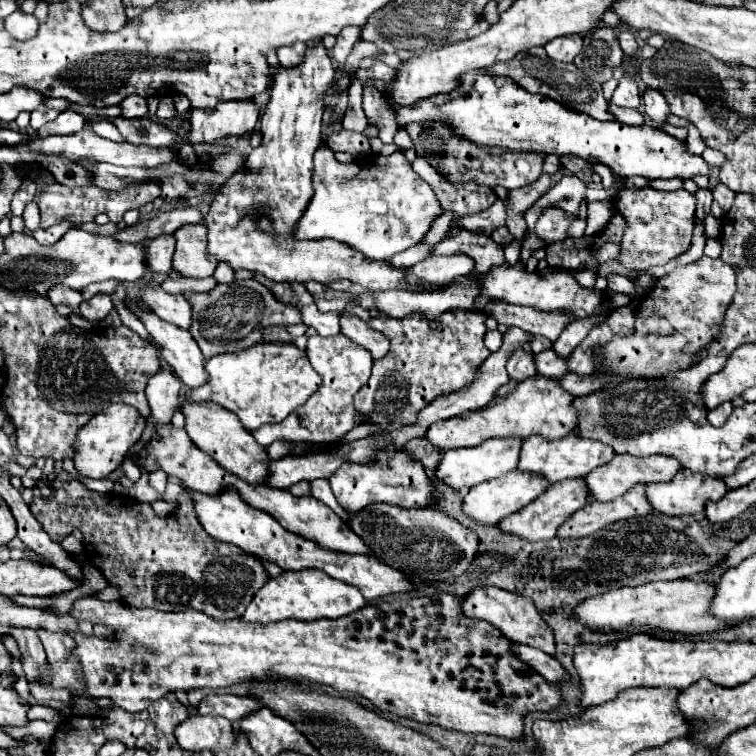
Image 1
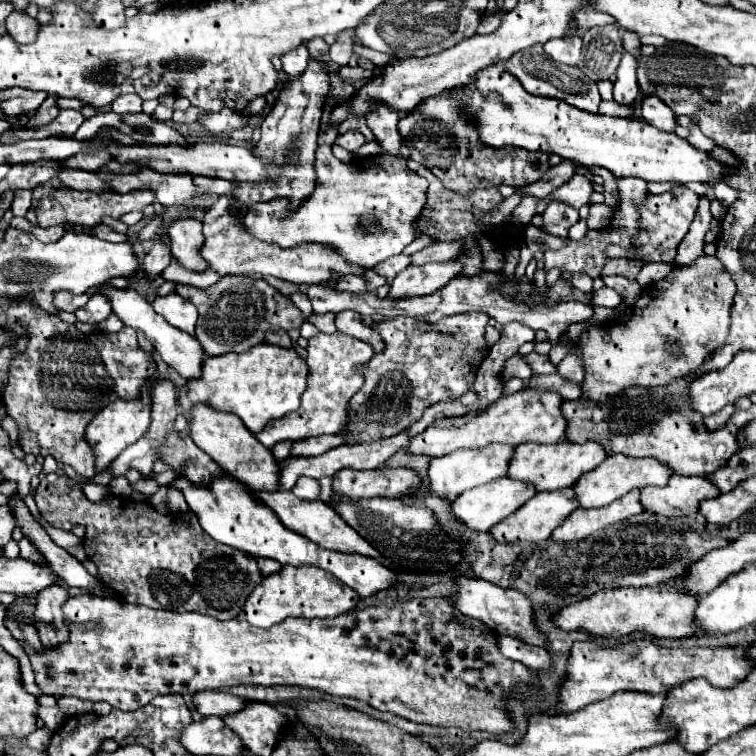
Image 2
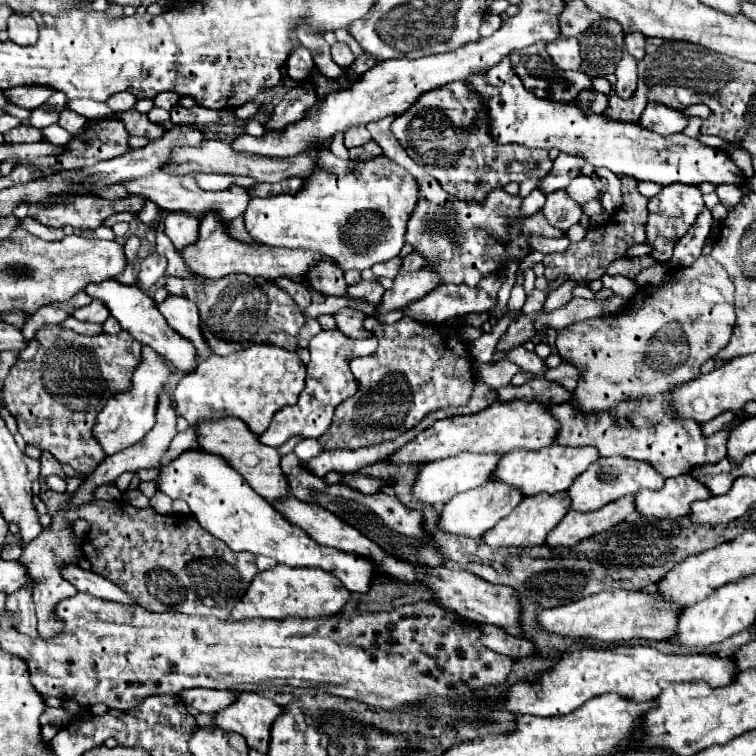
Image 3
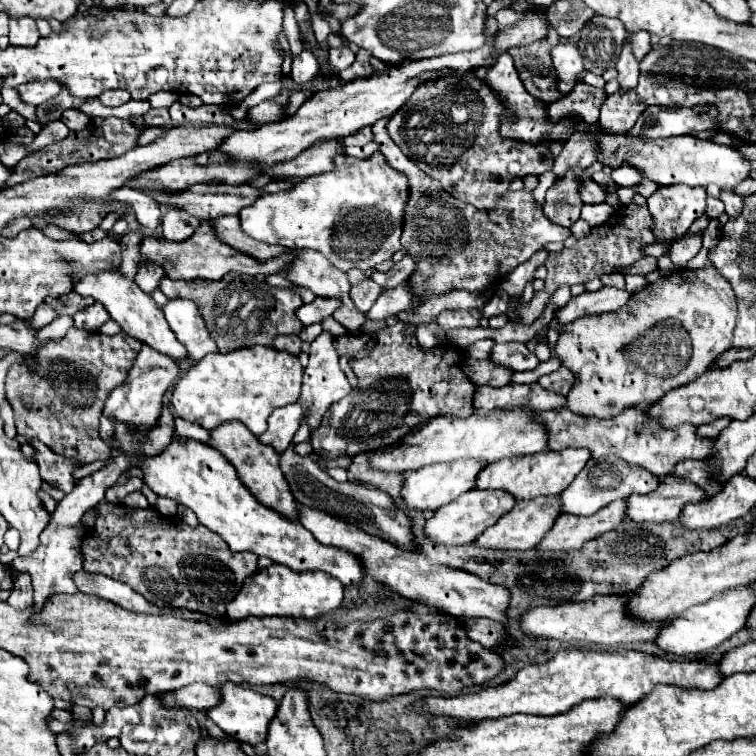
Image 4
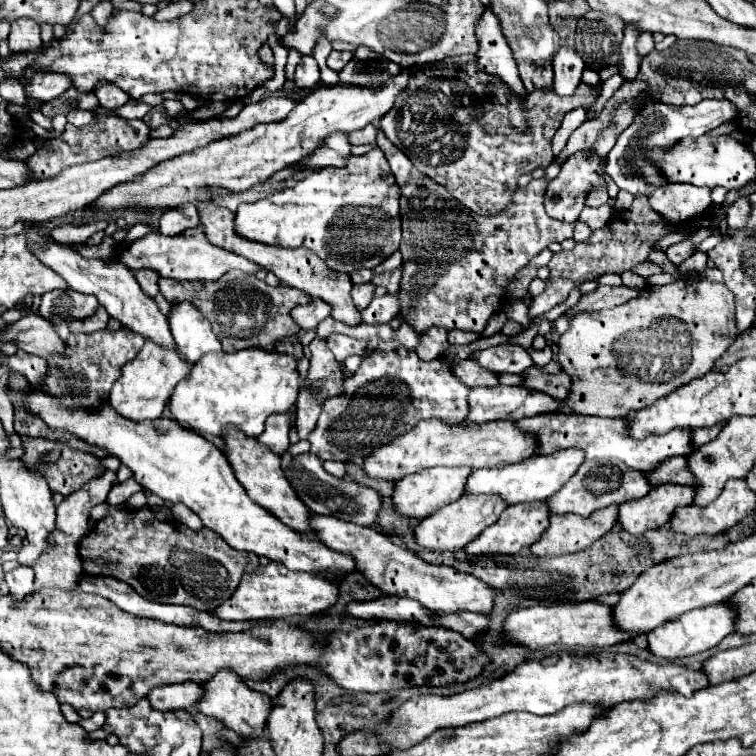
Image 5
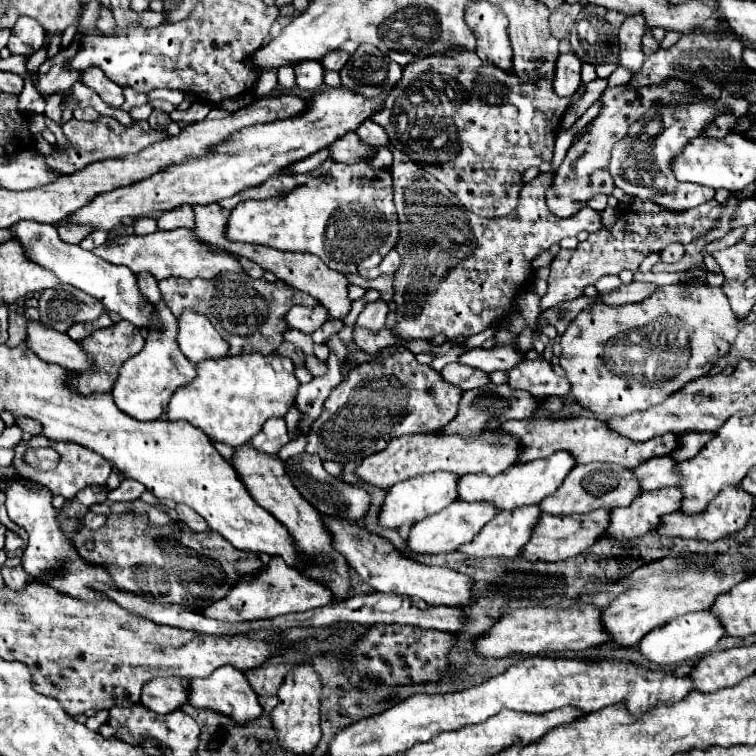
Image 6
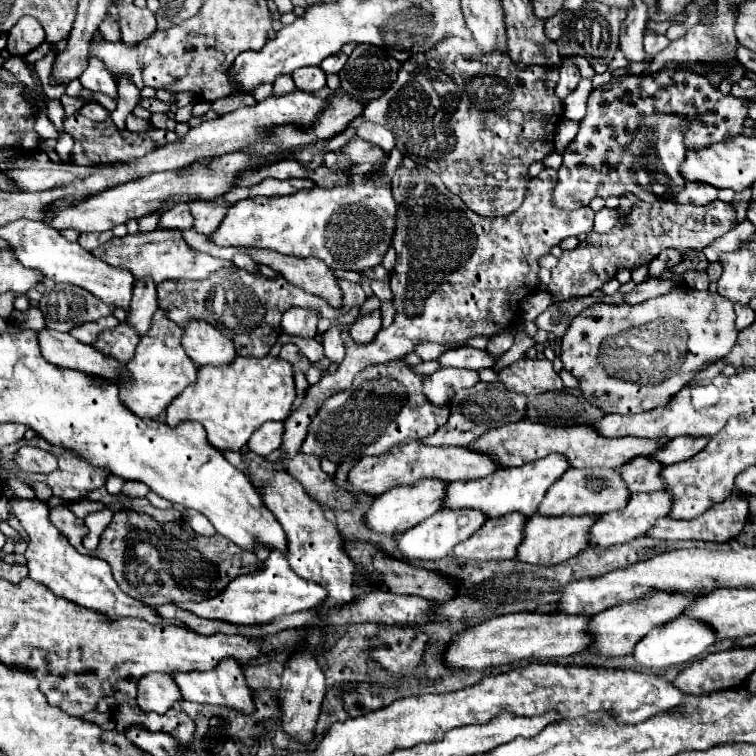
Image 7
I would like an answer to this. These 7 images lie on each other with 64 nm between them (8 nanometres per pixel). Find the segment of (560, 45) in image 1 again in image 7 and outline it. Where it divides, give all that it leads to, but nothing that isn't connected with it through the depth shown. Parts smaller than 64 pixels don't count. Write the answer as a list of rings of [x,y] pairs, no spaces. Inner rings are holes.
[[[564,58],[560,62],[558,72],[560,72],[560,80],[556,84],[556,96],[564,100],[578,86],[578,82],[580,82],[580,70],[578,70],[578,66],[570,58]]]

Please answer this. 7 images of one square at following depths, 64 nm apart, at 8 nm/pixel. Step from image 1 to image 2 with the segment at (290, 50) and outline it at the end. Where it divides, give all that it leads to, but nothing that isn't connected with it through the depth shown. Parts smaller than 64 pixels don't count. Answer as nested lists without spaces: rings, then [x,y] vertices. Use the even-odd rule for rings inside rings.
[[[300,44],[296,50],[292,50],[292,52],[288,52],[288,54],[282,54],[282,56],[280,56],[282,66],[284,66],[284,72],[286,72],[286,74],[290,74],[290,76],[300,74],[300,70],[304,70],[304,68],[306,68],[308,58],[310,58],[310,54],[308,54],[308,50],[306,50],[306,46],[304,46],[304,44]]]

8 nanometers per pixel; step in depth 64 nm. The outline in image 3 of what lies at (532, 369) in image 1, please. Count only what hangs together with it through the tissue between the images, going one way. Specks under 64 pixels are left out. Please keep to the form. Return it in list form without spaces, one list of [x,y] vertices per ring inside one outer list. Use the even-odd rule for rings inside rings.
[[[500,360],[500,362],[494,362],[494,364],[478,364],[476,366],[476,376],[478,380],[486,382],[488,386],[492,388],[502,388],[502,386],[508,386],[512,376],[520,372],[520,366],[516,366],[514,362],[508,362],[508,360]]]

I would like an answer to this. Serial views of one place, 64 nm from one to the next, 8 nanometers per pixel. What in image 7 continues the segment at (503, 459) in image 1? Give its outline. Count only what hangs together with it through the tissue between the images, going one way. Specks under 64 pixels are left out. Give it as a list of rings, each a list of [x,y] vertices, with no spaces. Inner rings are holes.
[[[428,478],[428,482],[414,482],[412,486],[396,486],[380,494],[366,514],[366,526],[384,534],[406,532],[408,528],[420,524],[422,520],[444,508],[444,486],[448,486],[448,482],[432,482]]]

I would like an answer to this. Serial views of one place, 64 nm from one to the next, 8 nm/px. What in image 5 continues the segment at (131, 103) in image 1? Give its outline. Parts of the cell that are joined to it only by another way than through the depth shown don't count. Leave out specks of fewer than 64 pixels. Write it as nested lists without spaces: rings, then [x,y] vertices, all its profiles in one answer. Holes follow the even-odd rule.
[[[112,84],[98,86],[96,96],[100,100],[100,106],[104,106],[104,108],[118,108],[130,100],[130,96],[124,94],[124,90],[120,90],[118,86],[112,86]]]

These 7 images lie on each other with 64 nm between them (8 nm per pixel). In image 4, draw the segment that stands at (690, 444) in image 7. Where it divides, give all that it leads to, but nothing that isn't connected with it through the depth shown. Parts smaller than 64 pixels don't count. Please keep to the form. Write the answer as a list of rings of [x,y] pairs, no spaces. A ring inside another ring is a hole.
[[[718,418],[714,424],[708,424],[708,426],[698,426],[698,434],[702,438],[716,438],[728,424],[732,422],[732,418]]]

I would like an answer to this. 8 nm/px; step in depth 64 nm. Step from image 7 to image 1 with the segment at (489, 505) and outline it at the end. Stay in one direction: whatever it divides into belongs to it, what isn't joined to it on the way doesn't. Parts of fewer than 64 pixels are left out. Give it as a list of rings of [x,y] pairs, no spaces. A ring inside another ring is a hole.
[[[574,432],[568,434],[566,438],[560,438],[560,440],[548,440],[548,438],[532,436],[532,438],[524,440],[518,470],[530,472],[530,474],[540,474],[550,484],[556,484],[556,482],[562,482],[562,480],[568,480],[568,478],[582,478],[588,472],[592,472],[594,468],[610,462],[614,456],[616,456],[616,452],[610,446],[606,446],[598,440],[580,438]]]

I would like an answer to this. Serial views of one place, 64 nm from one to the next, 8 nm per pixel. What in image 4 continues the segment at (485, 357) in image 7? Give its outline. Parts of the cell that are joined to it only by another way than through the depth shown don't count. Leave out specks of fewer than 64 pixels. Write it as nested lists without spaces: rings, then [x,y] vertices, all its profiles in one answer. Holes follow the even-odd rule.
[[[508,342],[508,344],[496,344],[492,350],[490,360],[494,360],[496,364],[508,366],[514,372],[522,372],[522,370],[534,370],[540,362],[538,358],[520,342]]]

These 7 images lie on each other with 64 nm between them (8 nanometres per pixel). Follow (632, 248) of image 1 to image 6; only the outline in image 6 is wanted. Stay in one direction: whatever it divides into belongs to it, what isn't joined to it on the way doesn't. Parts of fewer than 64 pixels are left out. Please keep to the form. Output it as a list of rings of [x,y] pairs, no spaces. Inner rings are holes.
[[[680,182],[680,186],[676,186],[674,194],[660,194],[660,198],[652,198],[652,202],[656,202],[658,206],[662,206],[664,210],[690,210],[696,208],[704,202],[710,202],[714,198],[714,190],[708,186],[696,186],[690,182]]]

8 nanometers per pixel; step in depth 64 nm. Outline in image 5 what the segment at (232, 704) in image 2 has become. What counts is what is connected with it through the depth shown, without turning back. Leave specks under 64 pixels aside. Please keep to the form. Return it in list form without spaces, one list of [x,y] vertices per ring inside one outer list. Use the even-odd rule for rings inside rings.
[[[184,682],[184,684],[172,684],[172,686],[158,686],[148,694],[148,700],[152,708],[166,712],[166,710],[180,710],[196,706],[196,702],[202,698],[202,684],[196,682]]]

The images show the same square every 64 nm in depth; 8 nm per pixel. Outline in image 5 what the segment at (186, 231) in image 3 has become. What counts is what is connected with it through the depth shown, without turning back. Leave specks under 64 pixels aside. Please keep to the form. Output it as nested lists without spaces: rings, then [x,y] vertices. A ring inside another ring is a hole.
[[[190,202],[188,206],[176,206],[176,210],[164,210],[160,218],[160,234],[164,236],[176,236],[184,230],[192,230],[200,224],[196,202]]]

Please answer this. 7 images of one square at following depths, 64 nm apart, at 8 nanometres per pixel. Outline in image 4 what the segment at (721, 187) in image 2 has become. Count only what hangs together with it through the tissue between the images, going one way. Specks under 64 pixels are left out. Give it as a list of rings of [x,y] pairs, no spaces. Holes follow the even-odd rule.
[[[720,190],[720,200],[724,202],[728,216],[736,218],[740,214],[744,202],[742,202],[742,196],[738,196],[734,190]]]

